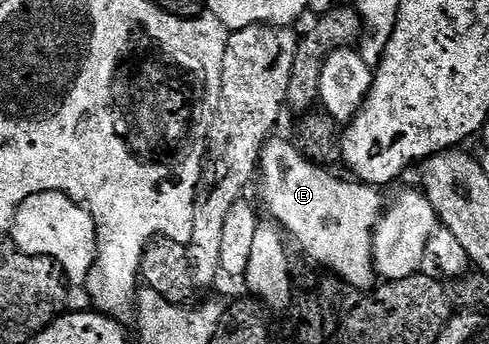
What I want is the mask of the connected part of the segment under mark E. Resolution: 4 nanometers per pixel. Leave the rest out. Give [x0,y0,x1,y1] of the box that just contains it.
[260,136,384,290]

